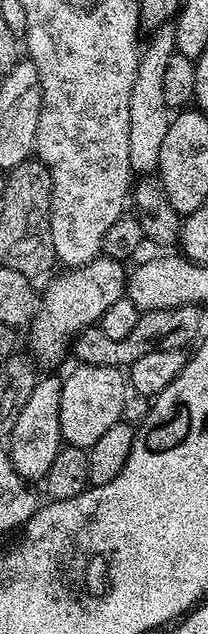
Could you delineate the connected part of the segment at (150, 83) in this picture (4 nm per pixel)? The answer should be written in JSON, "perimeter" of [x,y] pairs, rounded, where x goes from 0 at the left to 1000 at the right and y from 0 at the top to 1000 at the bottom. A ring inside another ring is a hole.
{"perimeter":[[[827,35],[793,36],[712,57],[659,99],[649,134],[630,134],[630,159],[620,161],[620,268],[663,278],[716,279],[750,271],[764,254],[764,235],[784,229],[784,216],[803,216],[803,203],[822,192],[822,172],[803,159],[784,159],[784,115],[822,90],[856,85],[851,46]]]}

